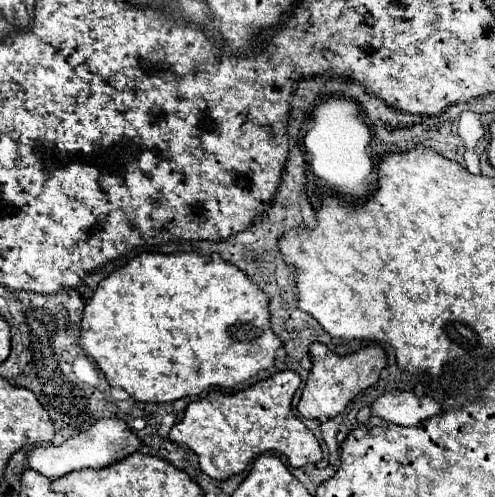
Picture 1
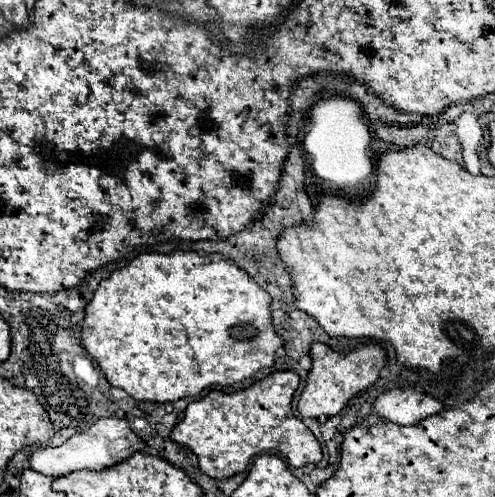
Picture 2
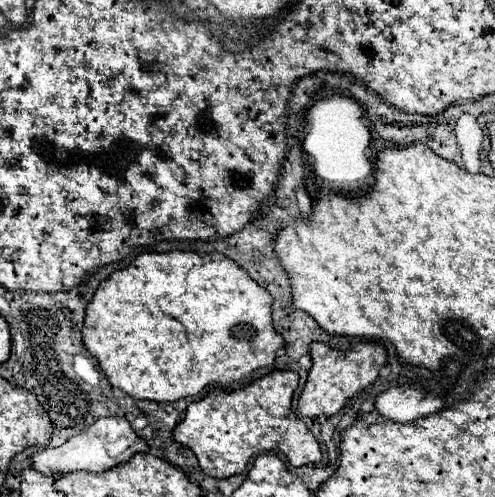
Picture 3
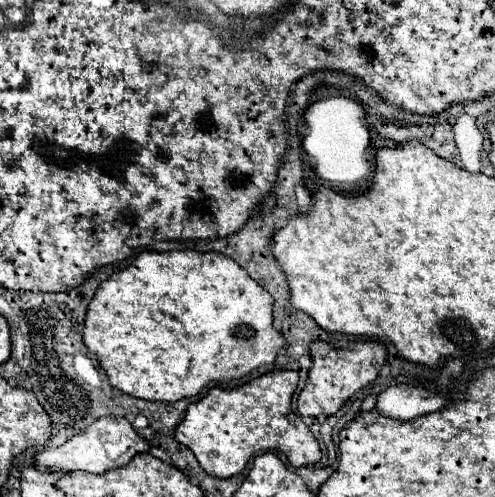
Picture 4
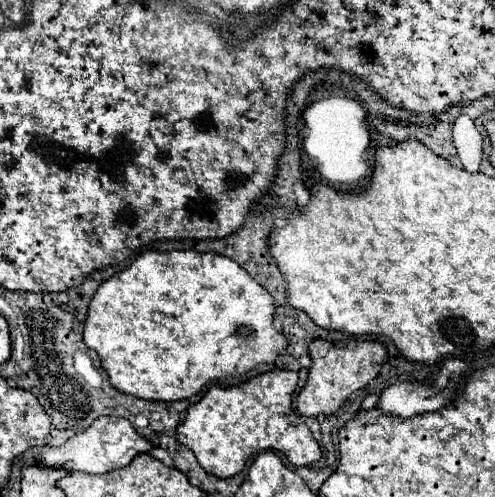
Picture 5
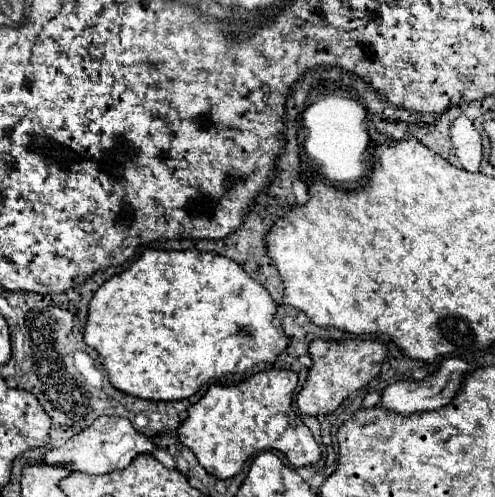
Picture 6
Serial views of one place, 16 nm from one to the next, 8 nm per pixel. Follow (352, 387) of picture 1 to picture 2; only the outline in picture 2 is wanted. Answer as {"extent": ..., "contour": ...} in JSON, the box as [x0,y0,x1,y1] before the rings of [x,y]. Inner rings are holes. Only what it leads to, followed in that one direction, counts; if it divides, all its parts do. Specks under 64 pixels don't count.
{"extent":[298,342,386,418],"contour":[[[314,342],[310,346],[310,358],[312,370],[308,372],[306,386],[300,394],[298,412],[304,418],[330,418],[338,414],[352,396],[376,382],[386,364],[386,350],[380,344],[358,344],[354,350],[340,354],[322,342]]]}

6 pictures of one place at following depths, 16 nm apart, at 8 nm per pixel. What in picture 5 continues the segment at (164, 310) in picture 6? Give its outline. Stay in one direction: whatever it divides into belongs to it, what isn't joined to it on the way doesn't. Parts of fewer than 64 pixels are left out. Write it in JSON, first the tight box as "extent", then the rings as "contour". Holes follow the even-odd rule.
{"extent":[84,250,288,402],"contour":[[[146,250],[132,262],[130,268],[122,270],[120,274],[114,274],[110,280],[100,284],[96,290],[90,308],[88,308],[88,324],[84,326],[84,342],[88,348],[92,348],[100,360],[102,368],[108,372],[110,384],[118,388],[124,394],[144,398],[144,400],[162,400],[162,402],[174,402],[174,400],[184,400],[200,392],[202,386],[210,382],[224,382],[228,378],[244,376],[248,370],[252,370],[258,364],[274,364],[278,352],[282,352],[288,346],[286,336],[274,328],[274,300],[268,294],[266,288],[262,288],[256,280],[244,272],[234,260],[224,258],[222,254],[212,254],[212,252],[196,252],[196,250],[172,250],[172,252],[160,252],[160,250]]]}

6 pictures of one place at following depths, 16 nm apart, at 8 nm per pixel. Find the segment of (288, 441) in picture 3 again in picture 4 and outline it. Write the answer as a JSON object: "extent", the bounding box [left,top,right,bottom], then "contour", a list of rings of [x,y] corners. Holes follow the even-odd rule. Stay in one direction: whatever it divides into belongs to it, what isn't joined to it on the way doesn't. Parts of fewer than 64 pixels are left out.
{"extent":[176,370,320,478],"contour":[[[272,370],[238,388],[214,386],[208,394],[188,406],[186,418],[176,428],[176,440],[188,446],[206,474],[230,478],[246,468],[252,456],[274,450],[286,454],[292,466],[316,464],[320,446],[308,426],[292,410],[292,394],[298,386],[298,372]]]}

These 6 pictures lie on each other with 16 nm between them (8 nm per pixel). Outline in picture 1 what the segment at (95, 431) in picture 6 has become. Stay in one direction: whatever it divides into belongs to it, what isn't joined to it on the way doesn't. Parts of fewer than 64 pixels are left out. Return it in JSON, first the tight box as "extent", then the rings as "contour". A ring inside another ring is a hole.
{"extent":[28,418,144,480],"contour":[[[100,418],[86,432],[80,432],[80,434],[68,438],[60,446],[38,446],[36,450],[32,450],[28,454],[28,462],[30,462],[32,470],[56,480],[56,478],[60,478],[60,476],[64,476],[72,470],[106,468],[110,464],[116,464],[116,462],[128,458],[130,454],[134,454],[142,446],[144,444],[140,442],[140,438],[130,430],[130,426],[124,420],[120,420],[120,418]]]}

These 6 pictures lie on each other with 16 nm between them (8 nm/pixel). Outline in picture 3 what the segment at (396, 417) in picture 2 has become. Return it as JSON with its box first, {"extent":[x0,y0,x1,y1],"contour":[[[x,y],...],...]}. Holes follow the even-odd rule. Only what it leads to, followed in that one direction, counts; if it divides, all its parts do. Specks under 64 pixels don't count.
{"extent":[376,386,444,422],"contour":[[[394,386],[376,398],[376,412],[384,418],[396,422],[412,422],[416,418],[440,412],[444,408],[444,398],[434,396],[432,392],[418,390],[412,386]]]}

